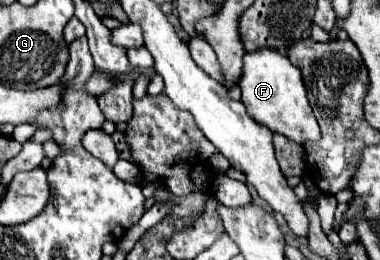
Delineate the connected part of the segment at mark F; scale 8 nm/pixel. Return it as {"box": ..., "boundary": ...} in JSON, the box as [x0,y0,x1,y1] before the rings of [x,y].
{"box":[239,49,321,145],"boundary":[[[259,49],[255,53],[247,53],[243,59],[243,75],[239,87],[243,91],[243,103],[257,123],[269,127],[273,133],[281,133],[289,137],[289,141],[305,145],[307,141],[321,139],[321,131],[313,109],[307,101],[307,91],[301,79],[301,71],[281,53],[271,49]]]}

